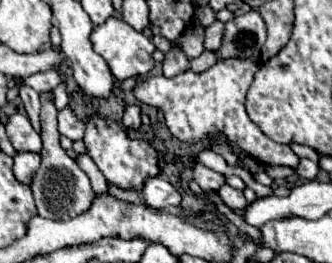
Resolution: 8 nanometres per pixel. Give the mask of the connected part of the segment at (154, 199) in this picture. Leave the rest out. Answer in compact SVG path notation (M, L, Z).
M148 178L140 190L142 200L150 208L160 208L160 210L174 210L180 206L180 194L178 190L164 178Z

